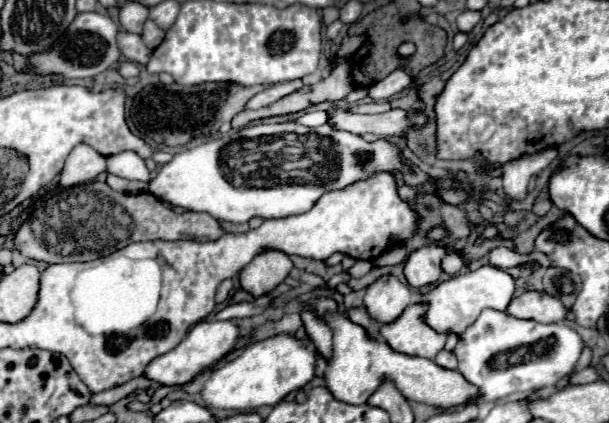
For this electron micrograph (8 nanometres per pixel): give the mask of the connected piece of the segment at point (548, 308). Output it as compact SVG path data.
M524 292L524 294L516 296L510 302L510 306L508 306L506 312L512 314L514 318L536 320L540 324L560 322L566 316L564 304L558 298L548 296L544 292Z

